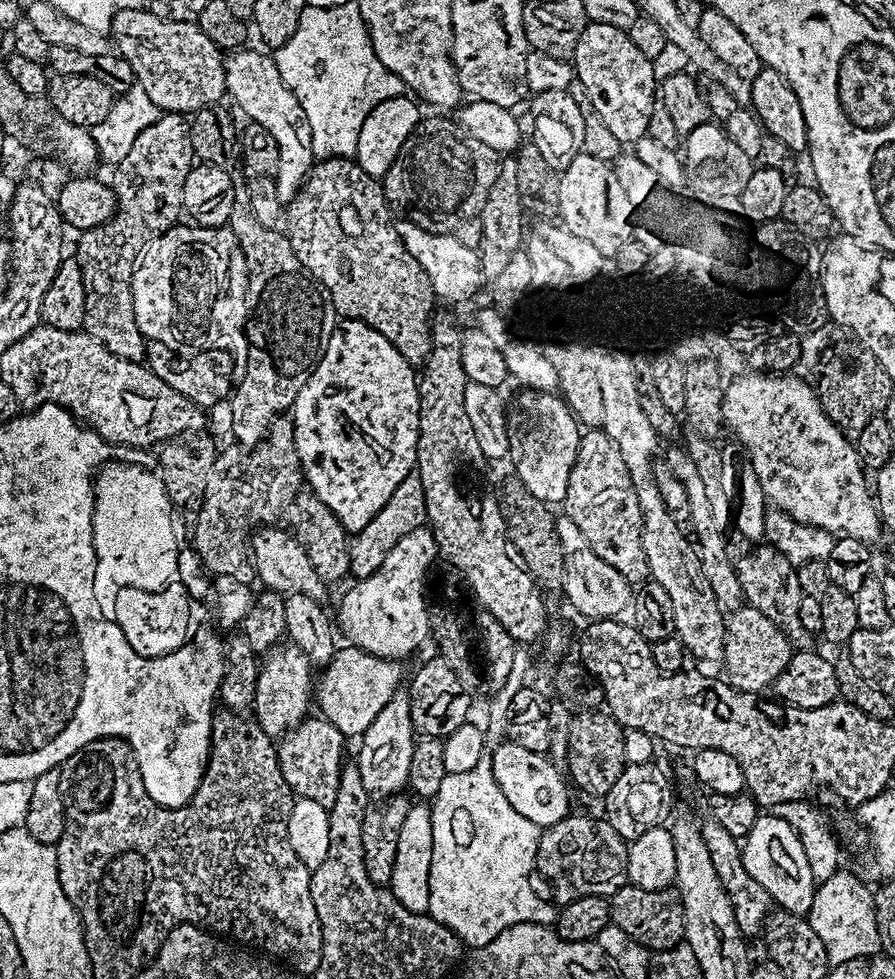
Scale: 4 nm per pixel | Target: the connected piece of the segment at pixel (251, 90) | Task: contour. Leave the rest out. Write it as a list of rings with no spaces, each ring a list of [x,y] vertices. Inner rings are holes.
[[[264,50],[246,51],[233,51],[224,61],[226,92],[230,100],[232,96],[233,102],[249,116],[247,119],[251,123],[264,127],[278,142],[279,169],[275,181],[278,186],[278,198],[287,206],[314,167],[310,126],[306,122],[298,98],[288,89],[286,82],[282,82],[282,74],[278,74],[275,59]]]

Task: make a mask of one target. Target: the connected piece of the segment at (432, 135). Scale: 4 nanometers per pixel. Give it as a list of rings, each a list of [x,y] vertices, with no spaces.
[[[432,114],[429,118],[421,119],[415,130],[402,142],[402,150],[398,150],[398,158],[386,170],[382,177],[384,196],[388,200],[388,207],[393,213],[403,219],[414,222],[414,226],[422,226],[422,230],[439,232],[441,234],[455,233],[458,222],[466,222],[466,218],[479,216],[482,206],[490,195],[490,188],[498,177],[501,153],[495,152],[490,146],[478,142],[466,130],[460,128],[455,119],[443,120],[443,115]]]

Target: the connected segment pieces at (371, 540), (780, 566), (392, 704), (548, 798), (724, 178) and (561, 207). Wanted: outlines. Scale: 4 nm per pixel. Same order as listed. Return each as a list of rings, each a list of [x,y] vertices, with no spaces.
[[[413,470],[406,478],[402,478],[402,482],[398,482],[398,486],[394,486],[394,494],[390,494],[386,506],[382,506],[382,510],[378,510],[378,514],[374,514],[374,518],[370,518],[370,522],[366,522],[362,530],[358,530],[349,539],[349,573],[356,580],[370,578],[371,572],[382,566],[382,562],[386,562],[386,554],[390,554],[390,550],[394,550],[394,546],[398,546],[398,542],[402,542],[406,534],[425,527],[427,519],[426,490],[422,490],[420,472]]]
[[[775,547],[760,548],[753,556],[748,556],[744,560],[744,565],[739,565],[740,582],[744,586],[744,595],[747,603],[753,608],[757,608],[770,622],[774,622],[787,632],[789,640],[793,645],[804,646],[810,640],[810,635],[803,628],[799,617],[799,607],[805,592],[799,584],[797,565],[791,564],[788,557]]]
[[[398,690],[358,740],[358,767],[362,774],[362,784],[366,786],[369,797],[383,798],[405,791],[417,741],[417,732],[411,724],[410,698],[407,691]]]
[[[511,742],[503,743],[497,746],[496,753],[491,753],[490,759],[494,778],[498,786],[502,786],[502,794],[506,794],[510,806],[514,806],[518,814],[530,818],[530,822],[539,824],[541,829],[546,829],[554,822],[569,816],[568,788],[570,789],[570,784],[565,773],[545,754],[526,750],[525,747]]]
[[[709,122],[698,126],[693,132],[687,133],[682,140],[682,159],[684,162],[684,173],[688,179],[687,191],[697,200],[705,202],[719,202],[722,198],[740,196],[750,182],[750,174],[754,167],[754,157],[739,148],[734,138],[728,136],[727,131],[719,123]]]
[[[581,152],[574,162],[560,173],[558,213],[563,227],[569,228],[578,238],[586,238],[590,246],[598,246],[604,256],[615,257],[624,244],[634,236],[634,205],[626,198],[622,182],[618,182],[616,169],[607,160],[599,160]]]

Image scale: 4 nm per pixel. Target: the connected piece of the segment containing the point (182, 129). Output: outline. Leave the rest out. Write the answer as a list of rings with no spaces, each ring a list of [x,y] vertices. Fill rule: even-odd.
[[[164,112],[138,138],[134,146],[114,165],[110,185],[116,193],[116,224],[134,224],[134,238],[157,240],[181,219],[182,186],[186,186],[186,174],[190,174],[194,163],[192,131],[183,115]]]

